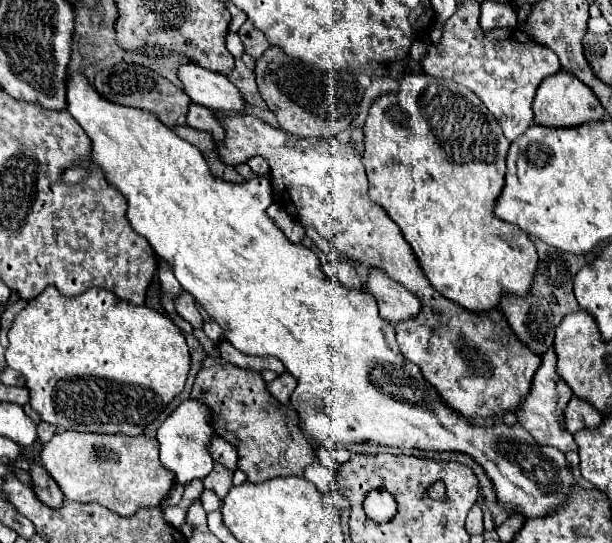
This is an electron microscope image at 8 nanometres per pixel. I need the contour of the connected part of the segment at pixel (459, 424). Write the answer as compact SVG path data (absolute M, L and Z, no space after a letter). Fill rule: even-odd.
M70 72L68 78L66 78L66 110L72 114L72 118L84 128L86 136L90 138L92 142L92 152L90 152L90 164L84 166L84 164L76 164L74 168L68 168L68 172L62 174L62 178L66 180L66 184L74 186L74 184L80 184L82 180L86 180L86 176L90 176L92 172L92 166L94 168L100 168L104 172L104 178L110 186L118 188L118 192L122 192L122 196L126 198L128 202L128 210L126 210L126 220L130 222L132 230L138 232L140 236L144 236L150 246L154 248L154 252L158 254L160 260L164 260L176 280L182 284L182 288L186 292L190 292L196 302L228 332L226 338L228 342L238 348L240 352L244 354L250 354L250 356L274 356L278 358L286 372L290 372L296 380L298 380L298 386L296 390L292 392L292 406L298 410L300 414L300 420L302 420L302 426L304 430L308 432L310 440L312 442L322 442L326 436L334 436L340 444L352 444L352 442L372 442L372 444L388 444L388 446L398 446L398 448L420 448L420 450L458 450L458 452L466 452L470 454L478 464L482 464L482 468L486 470L486 474L490 476L494 488L496 488L496 496L502 504L506 504L510 510L518 510L522 512L526 518L532 518L532 516L544 516L548 512L552 512L558 504L564 502L564 496L568 492L568 486L576 486L570 470L568 470L568 464L566 464L566 458L562 452L558 452L556 448L550 448L550 446L540 446L534 442L534 438L520 426L506 426L502 422L496 422L494 426L478 426L478 424L470 424L468 420L460 418L456 412L452 412L438 396L438 392L434 388L430 388L430 384L424 380L424 376L420 372L410 372L410 366L408 362L402 358L400 350L398 350L398 344L396 344L396 336L394 336L394 330L392 330L392 324L382 320L378 316L378 306L376 306L376 300L364 290L364 292L358 292L358 290L346 290L338 280L332 280L330 276L324 274L324 270L320 268L320 260L318 256L308 250L306 246L302 244L292 244L276 226L274 222L266 216L266 208L272 204L272 188L270 188L270 182L266 178L252 178L244 184L230 184L230 182L224 182L220 180L218 176L214 176L204 160L204 156L200 154L200 150L196 146L192 146L190 142L182 140L180 136L176 136L170 128L166 128L166 124L162 124L156 116L150 116L150 112L138 112L136 108L122 108L120 104L110 104L110 100L106 100L104 96L98 96L96 88L92 88L92 84L88 82L86 74L84 72Z

